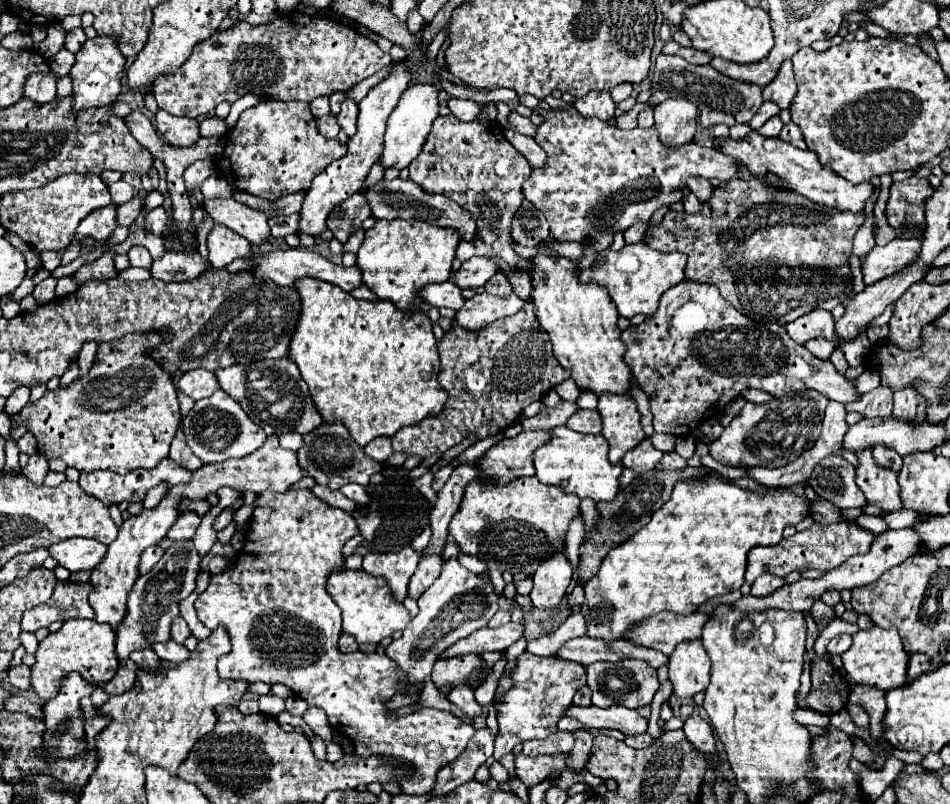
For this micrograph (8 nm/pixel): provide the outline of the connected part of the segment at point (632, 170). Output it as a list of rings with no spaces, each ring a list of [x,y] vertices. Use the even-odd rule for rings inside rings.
[[[572,106],[556,112],[556,110],[534,110],[544,116],[544,124],[538,126],[536,142],[548,154],[546,164],[538,170],[532,170],[526,182],[522,184],[524,198],[530,200],[538,210],[544,212],[550,232],[558,242],[578,242],[582,244],[586,238],[594,242],[594,248],[606,250],[610,248],[614,234],[624,232],[634,222],[648,222],[650,216],[660,206],[670,206],[682,200],[682,188],[686,188],[686,180],[690,176],[700,176],[706,180],[732,180],[738,176],[738,162],[714,148],[698,146],[690,142],[686,146],[678,146],[678,150],[670,150],[670,146],[662,146],[658,142],[658,130],[652,128],[634,128],[622,130],[618,126],[610,126],[598,118],[586,118],[578,114]]]

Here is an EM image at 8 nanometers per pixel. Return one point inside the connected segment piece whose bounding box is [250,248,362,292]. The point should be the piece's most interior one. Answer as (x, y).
(283, 267)

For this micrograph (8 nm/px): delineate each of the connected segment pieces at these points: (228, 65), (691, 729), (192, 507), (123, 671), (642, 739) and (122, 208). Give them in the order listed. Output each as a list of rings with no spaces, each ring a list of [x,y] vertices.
[[[288,12],[268,24],[252,26],[248,22],[238,22],[228,30],[214,32],[210,38],[194,46],[190,58],[174,74],[170,74],[170,78],[158,78],[158,82],[154,82],[154,98],[162,110],[174,116],[198,118],[200,114],[212,112],[220,102],[234,102],[246,94],[266,96],[270,100],[300,100],[348,92],[360,80],[376,74],[390,62],[392,58],[388,52],[382,52],[376,42],[368,40],[344,22],[336,22],[328,16]]]
[[[690,716],[686,722],[684,722],[684,734],[686,734],[686,740],[698,750],[702,752],[706,758],[712,758],[716,754],[716,746],[714,746],[714,734],[712,734],[712,728],[710,724],[700,718],[700,716]]]
[[[182,500],[178,510],[182,510],[182,512],[196,512],[202,518],[204,514],[208,514],[210,508],[212,506],[208,504],[208,500]]]
[[[120,660],[120,668],[116,676],[104,686],[108,696],[116,696],[116,694],[124,694],[126,690],[132,690],[136,684],[136,672],[138,672],[138,666],[134,662]]]
[[[638,734],[638,736],[626,736],[626,744],[628,746],[632,746],[632,748],[646,748],[646,746],[650,746],[650,742],[652,742],[652,738],[650,738],[650,734]]]
[[[132,198],[130,202],[120,204],[118,206],[118,224],[120,226],[130,226],[138,218],[142,208],[144,208],[144,200],[142,198]]]

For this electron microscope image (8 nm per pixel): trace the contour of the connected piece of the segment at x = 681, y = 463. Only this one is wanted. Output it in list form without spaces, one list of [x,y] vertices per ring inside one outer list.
[[[670,452],[670,454],[664,454],[664,458],[660,460],[660,468],[662,470],[684,470],[686,460],[680,458],[676,452]]]

